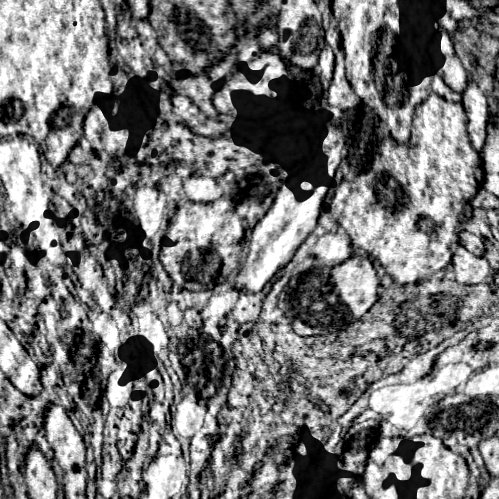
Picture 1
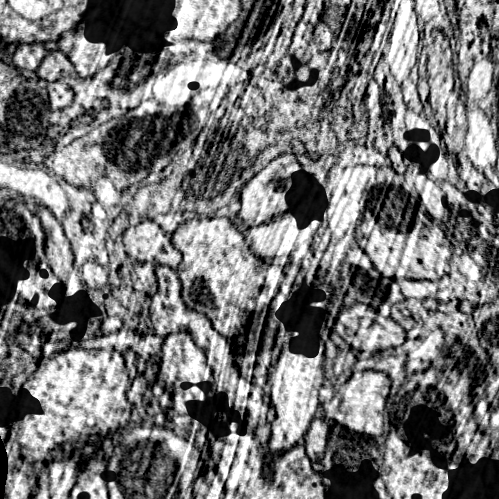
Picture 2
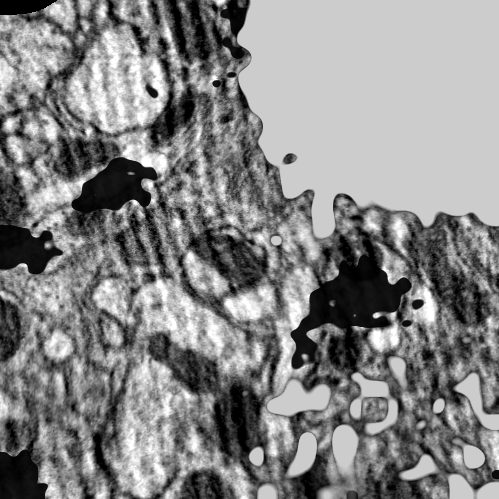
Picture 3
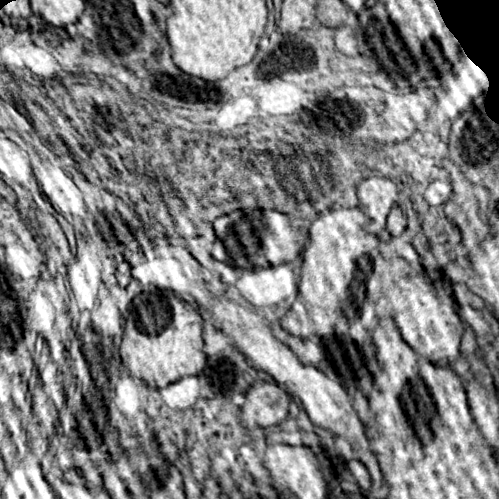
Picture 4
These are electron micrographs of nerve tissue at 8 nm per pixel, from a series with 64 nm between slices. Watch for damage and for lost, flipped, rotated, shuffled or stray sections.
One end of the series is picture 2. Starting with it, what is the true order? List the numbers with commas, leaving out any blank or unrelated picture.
2, 4, 3, 1

